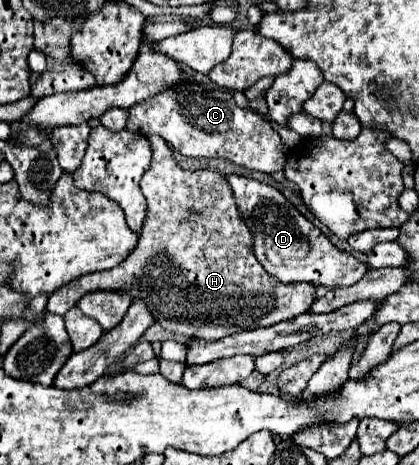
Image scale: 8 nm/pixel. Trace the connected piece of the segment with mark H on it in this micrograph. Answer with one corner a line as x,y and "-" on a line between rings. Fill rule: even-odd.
147,135
151,147
153,147
153,159
151,159
151,167
149,171
141,177
141,191
147,199
147,217
143,221
143,227
141,227
141,237
139,237
139,245
137,249
129,255
127,261
119,263
117,267
109,269
109,271
101,271
101,273
91,273
91,275
83,275
79,279
75,279
75,283
69,283
67,287
59,287
59,293
51,295
49,301
47,301
47,295
37,295
35,299
31,299
31,305
29,305
29,311
27,315
31,313
41,313
47,305
47,311
49,313
59,313
59,315
65,315
75,303
79,297
83,297
83,293
89,293
89,291
99,291
99,289
107,289
107,291
127,291
131,297
139,297
147,303
149,311
153,313
155,321
161,323
161,327
165,327
167,331
175,333
175,335
181,335
181,337
201,337
201,339
207,339
207,341
215,341
215,339
221,339
225,335
231,335
231,333
239,333
239,331
245,331
245,329
255,329
255,327
269,327
269,325
275,325
279,321
289,321
291,317
297,317
299,313
307,313
311,303
315,301
315,285
311,283
291,283
291,285
285,285
281,281
277,281
275,277
271,277
263,267
261,263
255,259
255,253
253,253
253,235
251,231
247,229
247,225
243,223
237,207
235,207
235,197
231,195
231,187
227,183
227,179
221,175
221,173
215,173
215,171
183,171
175,157
173,157
173,151
171,147
167,145
167,141
159,135

